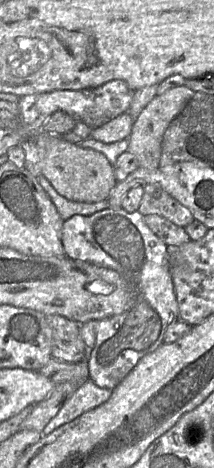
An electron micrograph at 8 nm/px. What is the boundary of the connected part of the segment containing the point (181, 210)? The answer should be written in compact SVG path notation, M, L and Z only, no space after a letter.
M155 184L144 186L143 196L137 211L143 216L151 214L161 216L183 228L194 220L189 209Z

